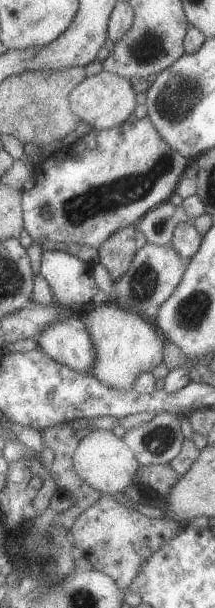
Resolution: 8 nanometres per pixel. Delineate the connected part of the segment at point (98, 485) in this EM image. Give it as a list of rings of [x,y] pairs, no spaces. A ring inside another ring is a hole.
[[[99,428],[89,429],[80,435],[79,443],[71,456],[71,463],[75,475],[83,483],[100,494],[110,494],[114,497],[119,497],[119,494],[133,482],[134,475],[140,467],[120,438],[115,437],[111,431]]]

